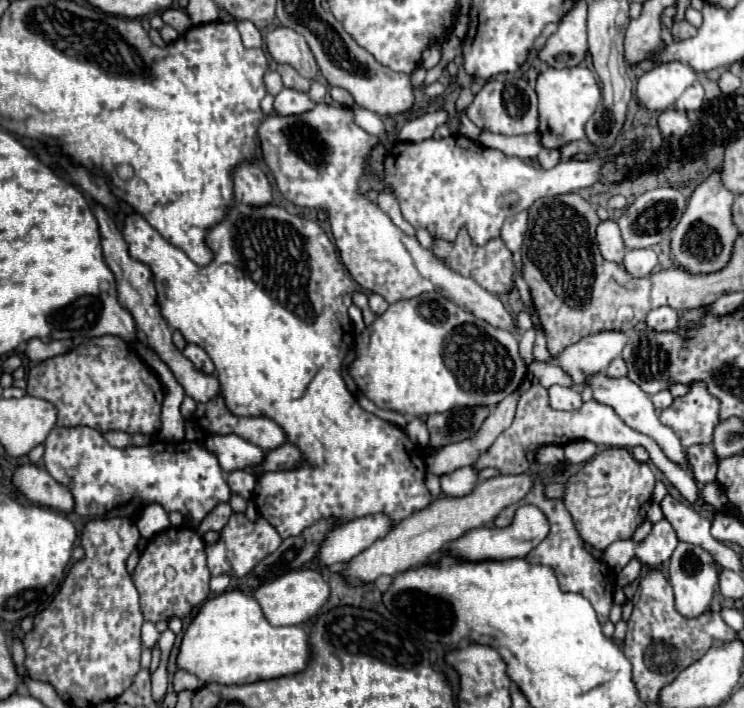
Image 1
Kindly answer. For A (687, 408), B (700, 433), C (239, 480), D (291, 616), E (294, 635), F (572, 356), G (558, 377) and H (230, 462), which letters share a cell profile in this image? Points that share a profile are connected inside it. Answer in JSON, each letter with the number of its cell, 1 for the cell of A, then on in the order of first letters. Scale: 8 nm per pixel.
{"A":1,"B":1,"C":2,"D":3,"E":4,"F":5,"G":6,"H":7}

